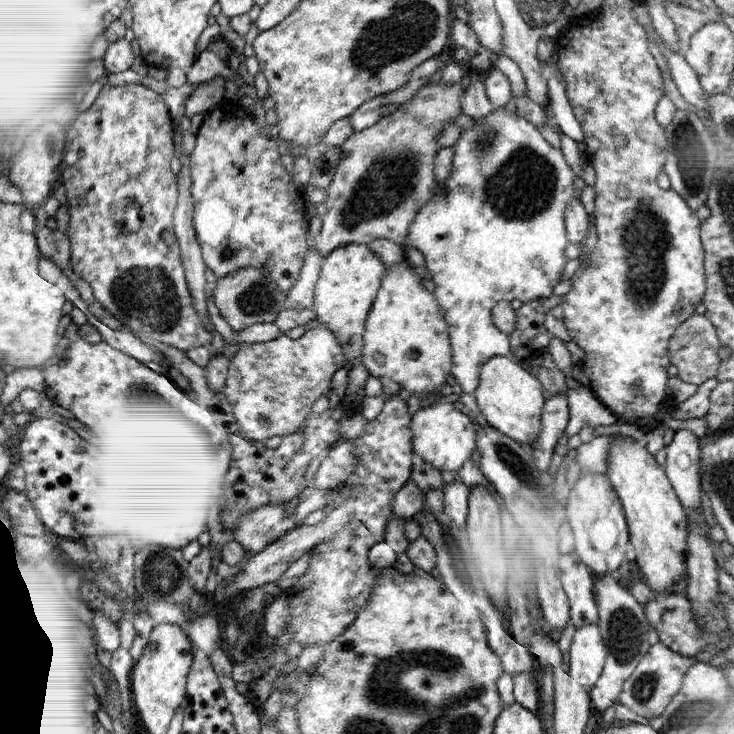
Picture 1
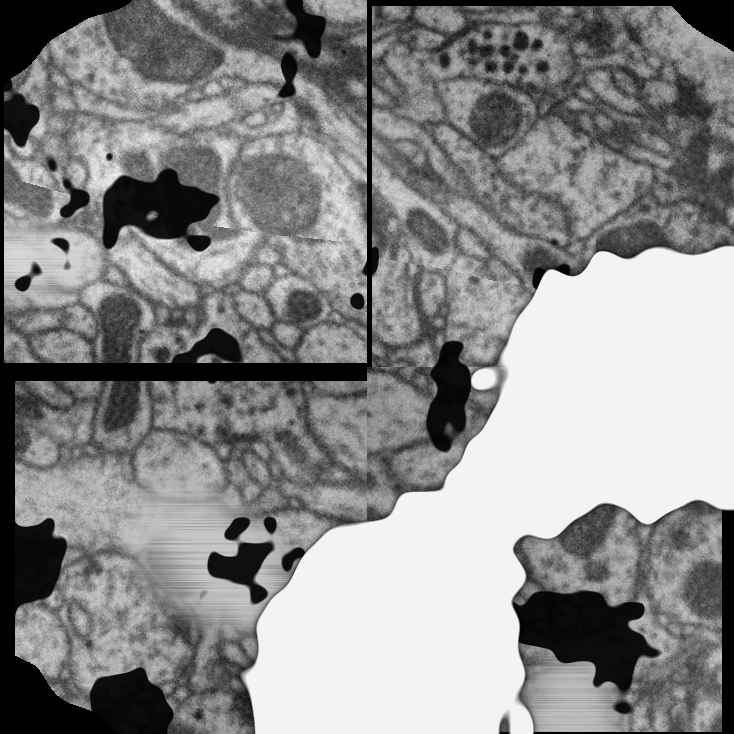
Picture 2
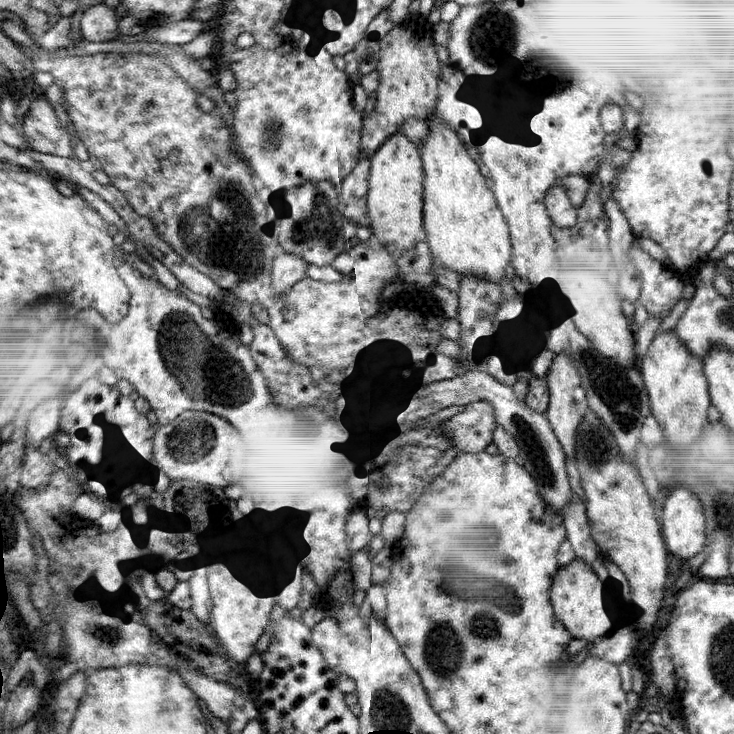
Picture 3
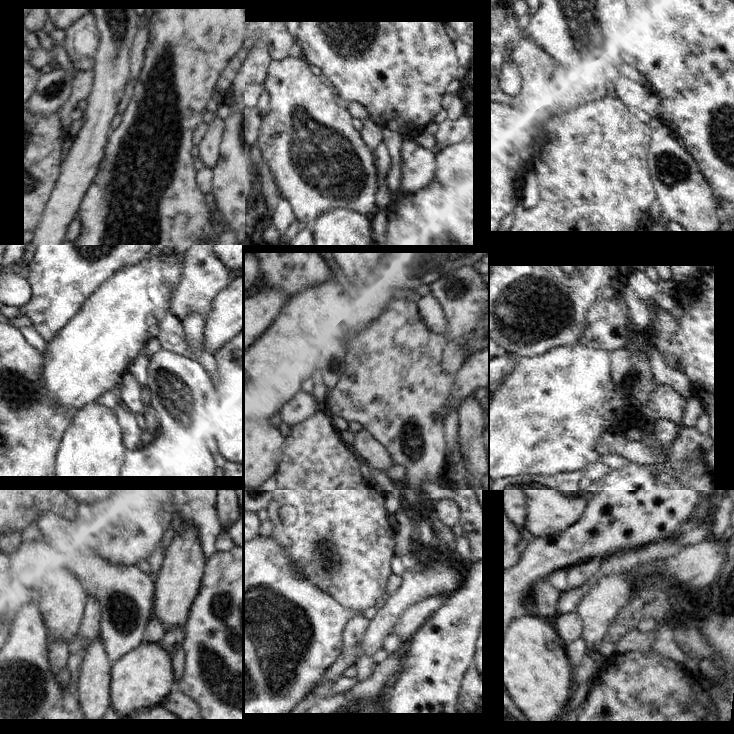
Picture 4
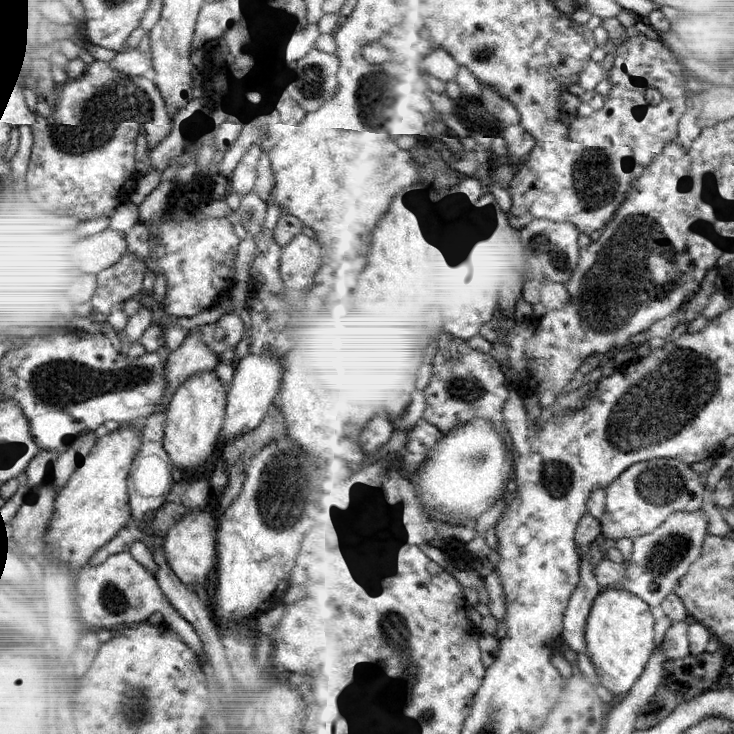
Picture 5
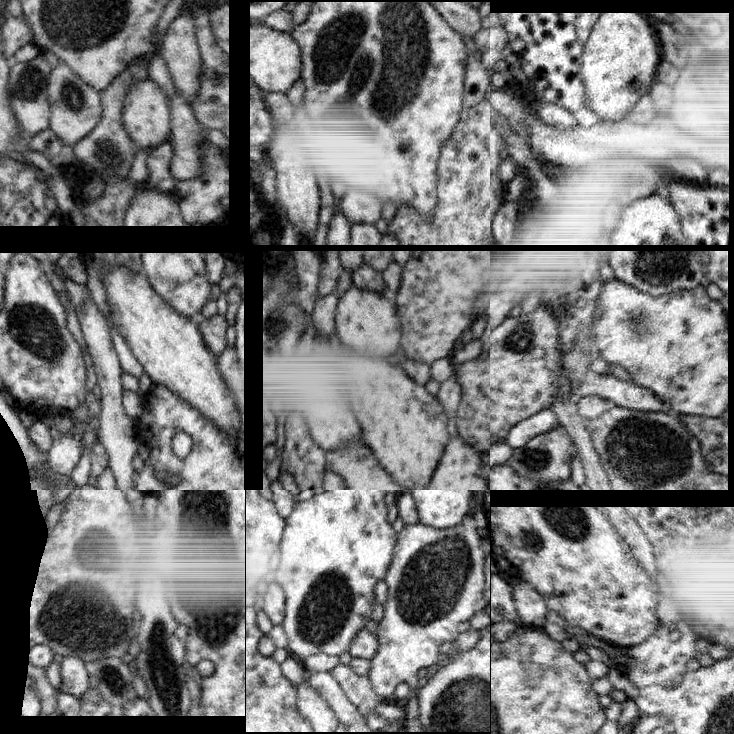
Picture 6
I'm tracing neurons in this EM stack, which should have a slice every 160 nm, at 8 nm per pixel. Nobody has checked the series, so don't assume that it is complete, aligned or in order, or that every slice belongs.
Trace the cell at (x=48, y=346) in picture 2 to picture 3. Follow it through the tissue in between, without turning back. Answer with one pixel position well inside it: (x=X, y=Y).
(x=683, y=525)

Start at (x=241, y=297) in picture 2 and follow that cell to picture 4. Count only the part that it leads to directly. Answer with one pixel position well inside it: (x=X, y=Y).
(x=225, y=503)

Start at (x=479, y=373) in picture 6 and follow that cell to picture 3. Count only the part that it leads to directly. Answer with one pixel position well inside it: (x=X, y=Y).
(x=172, y=164)

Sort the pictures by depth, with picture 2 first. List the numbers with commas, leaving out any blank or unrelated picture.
2, 4, 6, 1, 3, 5

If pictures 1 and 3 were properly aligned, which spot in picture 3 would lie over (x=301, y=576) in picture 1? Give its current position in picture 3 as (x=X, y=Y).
(x=360, y=489)

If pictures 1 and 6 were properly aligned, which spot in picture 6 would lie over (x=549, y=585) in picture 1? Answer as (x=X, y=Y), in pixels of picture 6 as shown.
(x=206, y=184)

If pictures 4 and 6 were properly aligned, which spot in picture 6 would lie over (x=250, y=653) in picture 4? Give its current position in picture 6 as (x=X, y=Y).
(x=377, y=57)

